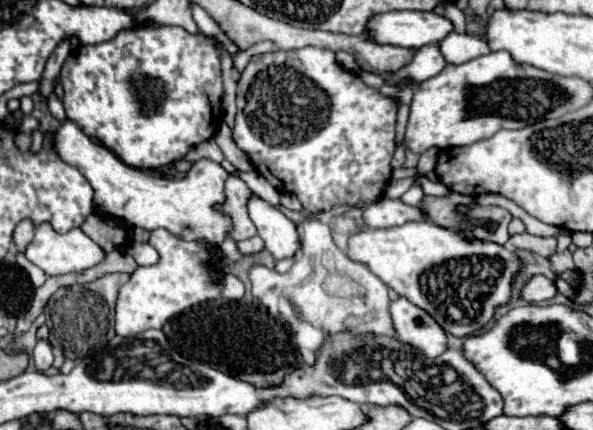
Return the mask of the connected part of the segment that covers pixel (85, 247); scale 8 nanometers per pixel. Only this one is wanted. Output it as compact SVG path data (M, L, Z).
M41 223L37 229L35 229L35 237L33 241L29 243L27 251L25 251L25 257L35 263L37 267L41 267L49 277L55 277L55 275L67 275L67 273L75 273L75 271L85 271L89 267L95 267L99 263L105 261L105 251L95 243L91 241L81 229L71 229L67 233L57 233L51 229L51 225L47 223Z

